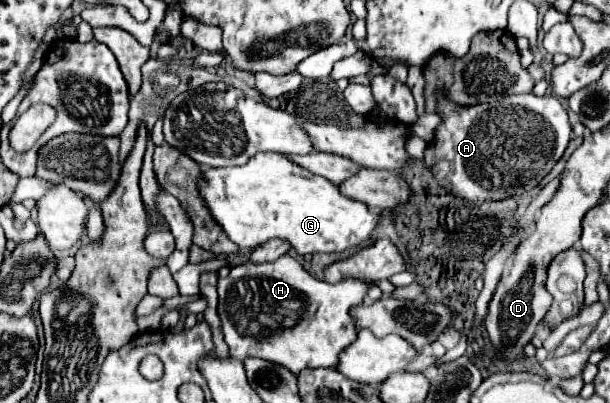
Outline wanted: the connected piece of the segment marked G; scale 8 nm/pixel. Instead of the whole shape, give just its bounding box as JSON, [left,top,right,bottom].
[200,153,380,255]

